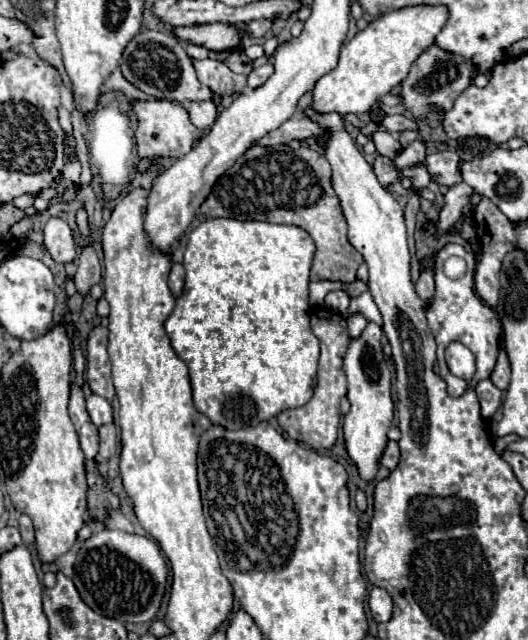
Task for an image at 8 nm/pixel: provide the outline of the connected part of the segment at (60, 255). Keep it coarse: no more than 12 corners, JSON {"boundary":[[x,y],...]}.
{"boundary":[[49,218],[45,246],[57,262],[75,258],[73,232]]}

